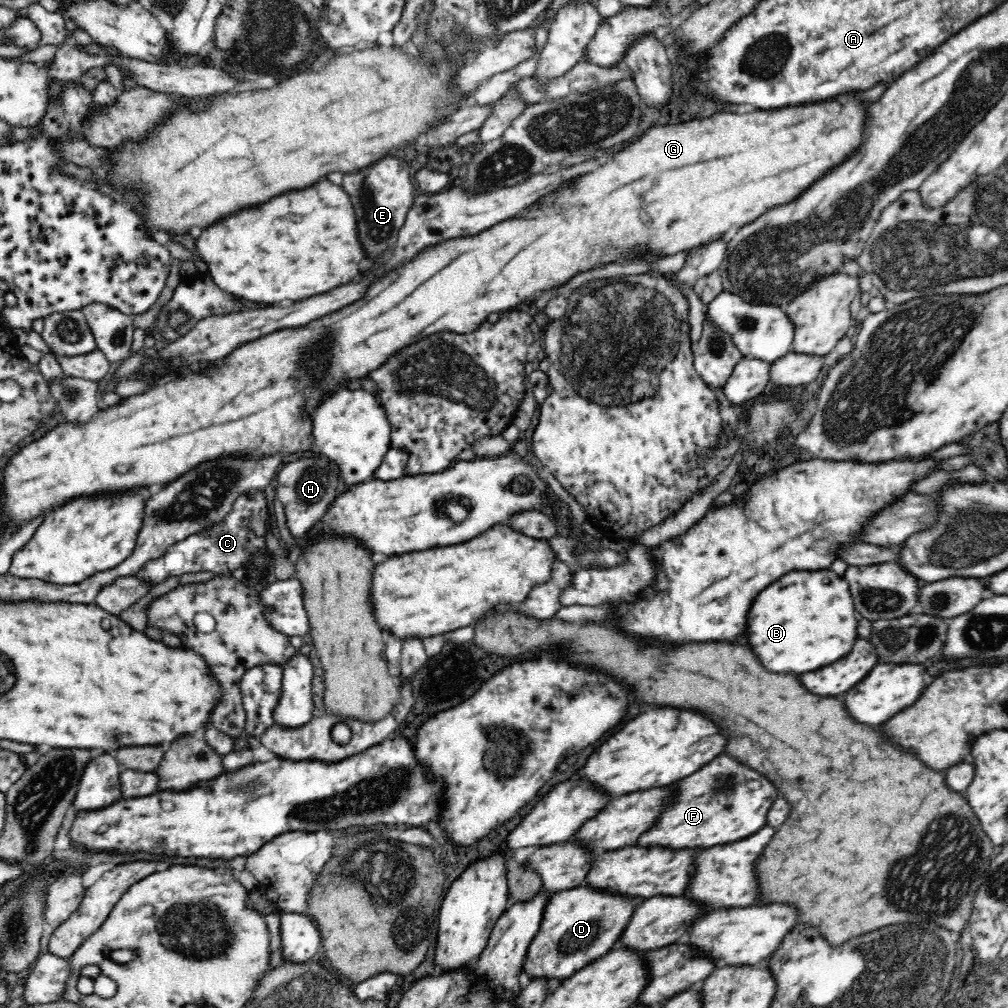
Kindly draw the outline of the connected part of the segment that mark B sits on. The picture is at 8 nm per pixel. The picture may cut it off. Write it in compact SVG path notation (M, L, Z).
M832 569L794 570L756 596L750 608L748 642L772 672L812 672L852 652L859 638L859 617L850 584L840 574Z

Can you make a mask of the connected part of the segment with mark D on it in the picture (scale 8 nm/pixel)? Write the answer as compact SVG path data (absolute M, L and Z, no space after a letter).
M588 881L553 893L546 904L540 930L528 948L525 976L529 980L541 976L564 980L596 958L604 956L617 945L641 902L642 898L638 896L596 888Z

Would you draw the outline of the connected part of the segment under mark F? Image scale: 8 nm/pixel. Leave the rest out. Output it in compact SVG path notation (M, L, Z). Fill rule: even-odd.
M726 754L672 787L676 787L676 798L666 808L660 823L640 836L638 845L656 844L672 849L698 847L704 850L745 839L766 826L768 810L780 796L780 790L768 777ZM732 766L736 766L736 770L732 770Z

